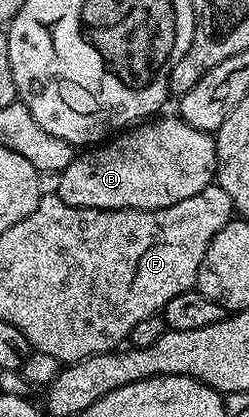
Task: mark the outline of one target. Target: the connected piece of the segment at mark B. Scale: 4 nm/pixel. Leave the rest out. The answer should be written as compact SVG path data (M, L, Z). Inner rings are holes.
M159 116L157 119L135 124L97 147L79 152L72 163L64 167L61 173L62 185L57 196L64 203L81 209L163 209L172 207L172 203L180 203L180 199L188 199L191 195L204 191L204 187L212 184L216 177L214 137L192 127L181 116L173 116Z

